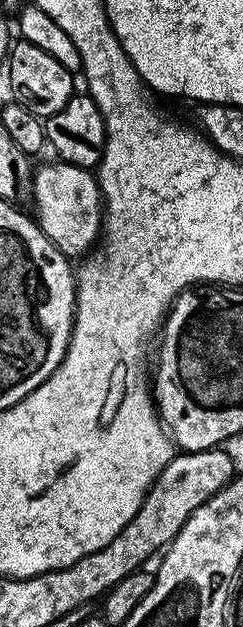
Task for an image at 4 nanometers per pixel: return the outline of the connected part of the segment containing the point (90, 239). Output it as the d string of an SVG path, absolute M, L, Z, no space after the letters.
M54 162L43 164L34 169L30 195L35 196L35 212L39 229L68 258L82 257L92 251L93 245L100 239L103 223L103 201L99 195L99 181L88 169L78 168L72 164Z

